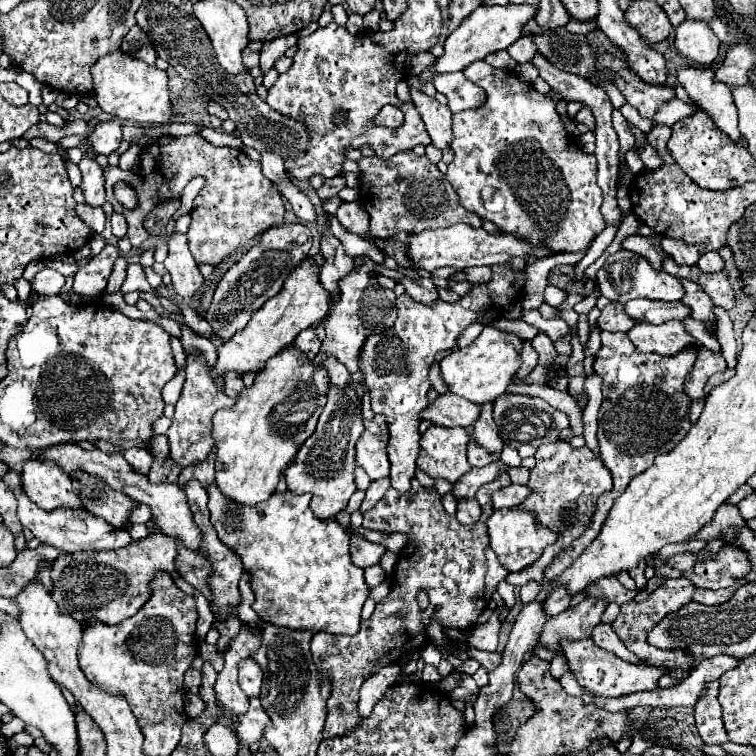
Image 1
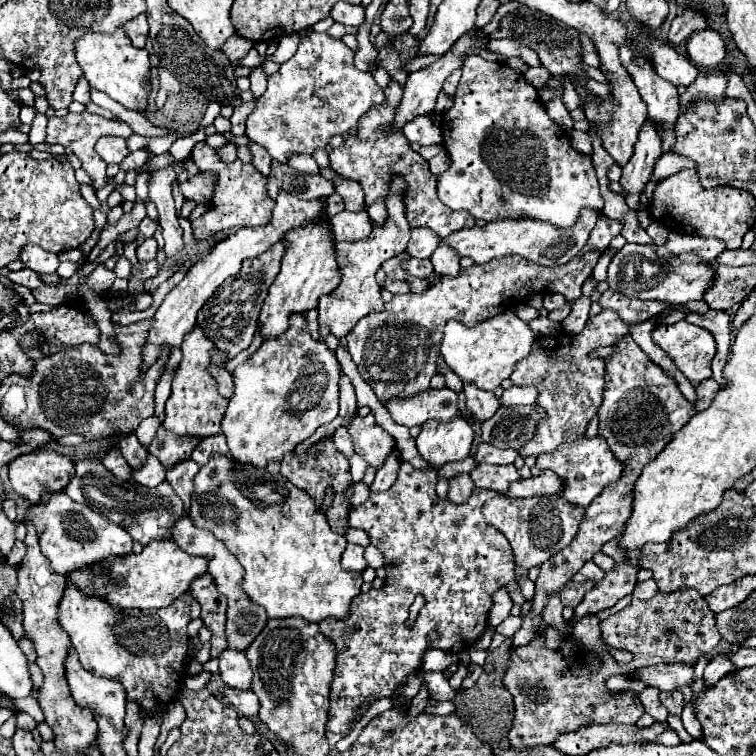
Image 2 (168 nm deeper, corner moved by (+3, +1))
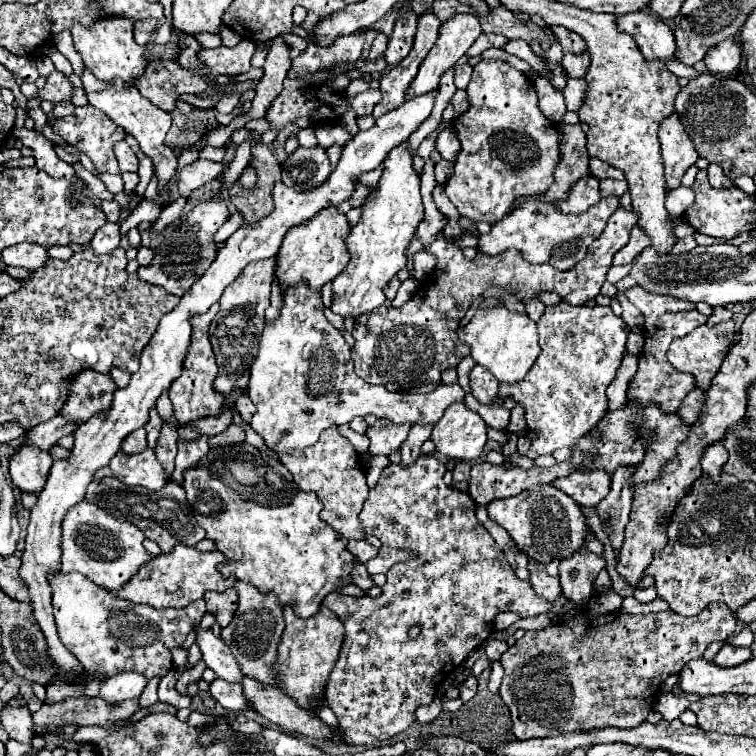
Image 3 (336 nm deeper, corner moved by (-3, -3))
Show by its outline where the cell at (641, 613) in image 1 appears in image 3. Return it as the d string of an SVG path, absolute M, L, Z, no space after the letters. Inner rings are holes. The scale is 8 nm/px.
M709 604L709 608L697 616L681 616L665 610L639 616L611 612L591 618L585 610L579 610L567 624L525 632L525 636L501 656L505 676L499 694L511 710L513 734L517 740L529 740L555 736L557 732L565 734L607 726L633 728L643 724L655 706L661 684L671 674L679 674L687 662L701 658L711 642L725 642L735 632L735 626L733 612L725 608L725 604Z

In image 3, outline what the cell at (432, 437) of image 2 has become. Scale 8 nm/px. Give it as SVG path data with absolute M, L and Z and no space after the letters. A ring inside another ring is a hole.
M463 402L453 404L433 426L431 440L435 442L435 456L469 462L483 454L487 424Z

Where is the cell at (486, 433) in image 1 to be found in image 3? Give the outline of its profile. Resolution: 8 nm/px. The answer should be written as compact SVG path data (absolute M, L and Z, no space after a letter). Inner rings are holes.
M475 366L469 374L471 382L471 394L481 402L481 404L493 404L495 398L497 398L497 380L493 380L493 374L491 372L485 372L485 368L481 366Z

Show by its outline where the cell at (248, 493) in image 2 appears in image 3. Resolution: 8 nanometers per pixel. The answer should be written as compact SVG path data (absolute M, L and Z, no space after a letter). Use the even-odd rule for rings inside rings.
M243 442L209 450L201 464L185 472L183 478L183 488L189 504L193 506L197 524L207 532L207 538L217 542L217 550L233 560L231 565L219 564L217 567L225 578L233 573L237 580L253 584L263 594L273 592L283 608L291 604L293 612L301 618L317 614L327 594L351 584L355 558L347 550L347 540L319 518L321 502L317 496L313 496L313 492L299 490L291 472L259 448Z

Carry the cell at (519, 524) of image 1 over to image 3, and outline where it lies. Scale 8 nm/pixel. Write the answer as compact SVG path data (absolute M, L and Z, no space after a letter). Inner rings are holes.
M551 484L531 488L529 492L521 492L521 496L515 498L491 500L487 504L487 514L493 522L497 522L509 532L509 536L517 542L517 548L521 548L521 552L525 552L533 562L541 566L549 564L553 558L563 560L573 556L577 550L585 546L587 536L593 534L581 506L571 496L553 488Z

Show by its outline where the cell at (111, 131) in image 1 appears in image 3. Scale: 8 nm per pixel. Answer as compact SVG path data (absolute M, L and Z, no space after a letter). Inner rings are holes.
M121 140L113 146L113 152L117 156L117 162L119 162L119 168L121 172L129 170L129 172L137 172L137 156L133 154L133 150Z

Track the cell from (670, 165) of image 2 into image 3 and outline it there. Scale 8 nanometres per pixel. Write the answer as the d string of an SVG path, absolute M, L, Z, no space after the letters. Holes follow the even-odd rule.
M710 163L706 169L708 180L714 188L730 188L735 186L731 180L729 180L718 164Z

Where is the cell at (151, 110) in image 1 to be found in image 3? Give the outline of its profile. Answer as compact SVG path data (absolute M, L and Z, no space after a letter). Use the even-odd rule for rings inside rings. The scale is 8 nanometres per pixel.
M109 18L109 20L99 20L87 28L75 24L71 28L71 34L77 52L81 54L85 66L97 76L97 80L113 82L115 78L121 78L127 84L135 84L135 78L145 74L149 62L145 58L145 48L139 46L133 38L133 20Z

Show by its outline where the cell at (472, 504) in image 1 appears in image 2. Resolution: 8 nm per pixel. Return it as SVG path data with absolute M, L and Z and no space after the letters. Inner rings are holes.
M457 474L449 480L449 500L451 502L465 502L471 496L471 490L475 488L469 474Z

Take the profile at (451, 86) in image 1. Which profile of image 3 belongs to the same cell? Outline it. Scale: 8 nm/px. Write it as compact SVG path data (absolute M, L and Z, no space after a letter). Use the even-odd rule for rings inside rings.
M463 64L463 66L457 66L457 72L455 72L455 86L457 88L467 88L469 80L471 80L471 64Z

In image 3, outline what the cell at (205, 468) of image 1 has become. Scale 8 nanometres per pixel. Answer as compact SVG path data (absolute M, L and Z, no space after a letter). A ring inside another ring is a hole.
M229 424L229 428L227 428L225 432L213 436L213 438L209 440L209 446L211 446L211 448L217 448L217 446L229 446L229 444L241 444L241 442L245 442L245 432L243 432L243 428Z

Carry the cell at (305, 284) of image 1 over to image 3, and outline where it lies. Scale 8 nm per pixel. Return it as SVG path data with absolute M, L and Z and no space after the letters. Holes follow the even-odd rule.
M327 208L325 212L319 212L313 218L315 220L291 228L283 238L283 244L277 254L277 270L275 270L281 292L287 292L295 284L307 284L309 290L321 292L321 288L327 282L333 282L341 272L345 272L349 264L345 238L349 236L351 226L345 214L341 214L337 208Z

